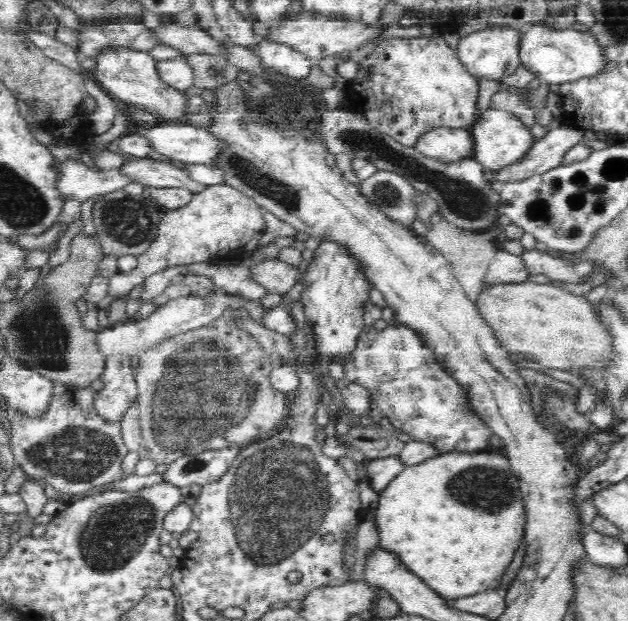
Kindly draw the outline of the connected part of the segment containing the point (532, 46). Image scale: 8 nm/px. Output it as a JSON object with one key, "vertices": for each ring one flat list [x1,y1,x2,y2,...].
{"vertices":[[535,25,531,31,523,34,520,58,521,64,527,66,542,81,561,85,604,74,608,64,606,52,606,47,590,32,579,32,572,28,540,29]]}

